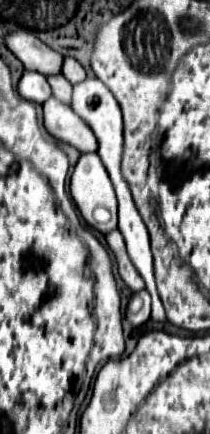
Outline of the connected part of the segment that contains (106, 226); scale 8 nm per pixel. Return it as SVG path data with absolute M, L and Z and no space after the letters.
M85 153L79 157L73 175L71 175L71 183L69 183L69 193L77 205L77 209L81 211L83 219L87 221L87 225L91 225L93 229L101 231L101 233L109 233L117 228L117 199L115 199L115 191L111 185L111 179L99 159L97 153Z

